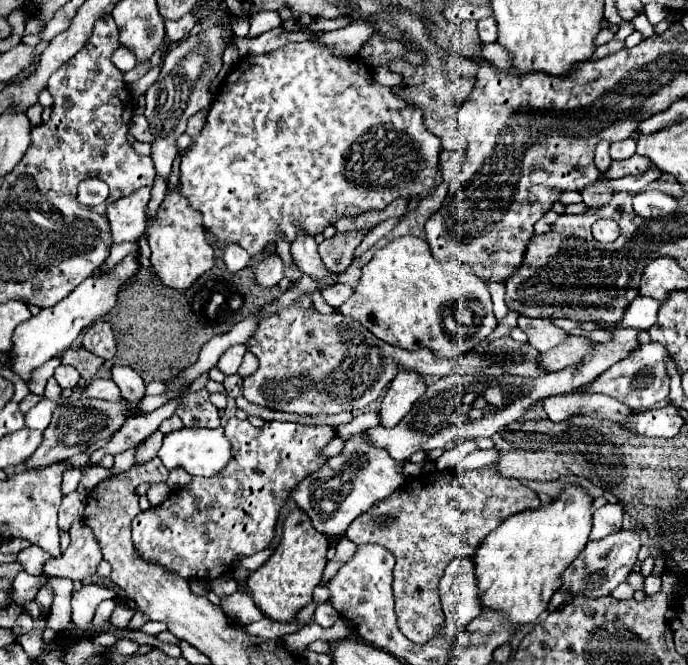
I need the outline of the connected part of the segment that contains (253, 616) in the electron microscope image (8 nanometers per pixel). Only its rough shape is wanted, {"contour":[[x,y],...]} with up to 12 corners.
{"contour":[[244,592],[222,598],[224,614],[246,626],[264,618]]}

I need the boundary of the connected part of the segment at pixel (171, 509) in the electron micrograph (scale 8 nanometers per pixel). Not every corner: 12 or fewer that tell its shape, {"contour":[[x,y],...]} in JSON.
{"contour":[[230,418],[232,458],[132,520],[136,554],[212,582],[264,550],[330,426]]}

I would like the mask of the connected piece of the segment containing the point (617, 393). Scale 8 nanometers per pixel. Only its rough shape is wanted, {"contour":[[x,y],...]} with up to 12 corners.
{"contour":[[642,344],[584,394],[608,394],[638,412],[666,400],[668,350]]}

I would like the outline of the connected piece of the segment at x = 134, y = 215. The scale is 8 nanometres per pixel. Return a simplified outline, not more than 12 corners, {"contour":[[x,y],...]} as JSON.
{"contour":[[148,192],[108,204],[116,244],[136,242],[146,232]]}

